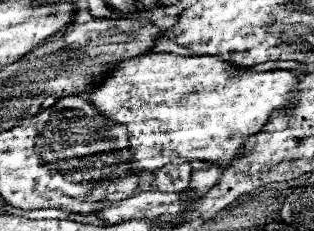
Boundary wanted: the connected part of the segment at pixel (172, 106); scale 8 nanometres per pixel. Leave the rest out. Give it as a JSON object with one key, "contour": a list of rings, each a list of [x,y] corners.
{"contour":[[[150,52],[150,54],[144,54],[144,56],[136,56],[136,58],[130,58],[126,62],[120,62],[114,72],[110,76],[106,76],[106,80],[88,96],[92,104],[96,104],[96,108],[110,116],[112,120],[120,122],[120,124],[126,124],[128,128],[128,138],[130,138],[130,148],[134,152],[134,156],[131,157],[132,163],[130,170],[158,170],[162,166],[166,166],[168,162],[176,160],[176,158],[186,158],[186,160],[206,160],[206,162],[214,162],[218,166],[230,166],[232,160],[236,160],[240,156],[240,150],[244,146],[244,142],[258,134],[266,122],[270,120],[272,112],[276,112],[278,108],[286,108],[286,104],[290,102],[292,96],[298,94],[298,76],[292,72],[292,70],[270,70],[270,72],[254,72],[254,70],[232,70],[230,64],[226,64],[224,60],[218,60],[218,56],[178,56],[178,54],[156,54],[156,52]]]}

